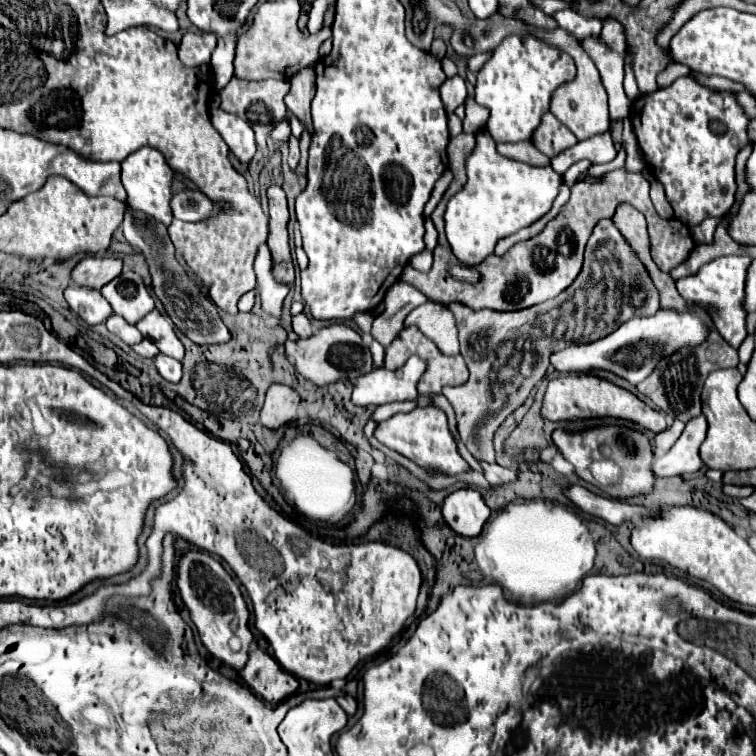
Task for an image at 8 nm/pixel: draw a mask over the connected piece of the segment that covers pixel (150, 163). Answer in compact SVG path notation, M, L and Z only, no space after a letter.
M142 147L122 161L122 185L128 193L128 203L136 211L144 211L146 215L150 215L150 217L154 217L166 225L170 225L170 221L172 221L172 213L170 213L172 177L174 177L174 173L166 165L162 153L152 149L152 147Z

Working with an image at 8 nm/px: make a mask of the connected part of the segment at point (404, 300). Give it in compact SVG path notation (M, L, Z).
M396 281L384 297L384 313L380 313L372 323L372 337L382 345L388 347L392 343L392 335L402 329L404 317L418 305L426 303L424 295L416 291L412 285L404 281Z

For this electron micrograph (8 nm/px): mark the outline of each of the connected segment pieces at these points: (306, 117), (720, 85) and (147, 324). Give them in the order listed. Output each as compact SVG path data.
M302 69L300 73L296 73L290 81L290 91L286 95L286 105L290 109L290 113L294 113L302 123L308 125L308 129L312 131L312 123L310 123L310 101L314 97L316 91L316 83L314 83L314 71L312 69Z
M690 73L690 77L694 77L700 85L716 89L716 91L742 91L742 85L728 81L724 77L708 77L708 75L702 75L702 73Z
M154 309L152 313L148 313L148 317L144 317L142 321L138 321L136 327L138 327L138 331L146 339L150 339L160 349L160 353L182 361L182 357L184 357L184 345L176 337L176 333L174 333L172 323L170 323L168 317L162 317Z

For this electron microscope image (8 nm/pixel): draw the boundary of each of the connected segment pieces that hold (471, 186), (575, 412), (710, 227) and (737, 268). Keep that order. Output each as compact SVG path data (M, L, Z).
M482 129L476 135L476 147L466 159L466 175L468 181L464 183L462 191L450 197L444 219L452 253L460 263L468 265L450 265L452 275L456 279L476 281L478 273L470 267L476 267L480 261L492 255L500 239L532 225L546 215L558 195L562 177L552 171L552 167L534 167L500 155L488 129Z
M566 375L566 377L558 377L558 379L550 381L548 389L546 389L546 395L544 395L540 417L548 419L548 421L554 421L554 423L612 417L612 419L634 421L636 425L640 425L640 427L644 427L652 433L662 433L668 427L664 413L658 413L658 411L650 409L646 403L642 403L630 391L620 389L620 387L608 383L600 377L594 377L594 375Z
M727 215L705 219L700 225L691 228L691 234L697 244L709 244L713 241L713 235L718 224L726 219Z
M728 255L714 259L712 263L698 269L698 273L676 281L680 295L686 301L700 305L712 318L718 333L732 345L738 347L746 337L746 311L744 311L744 281L746 269L752 259L746 255Z

